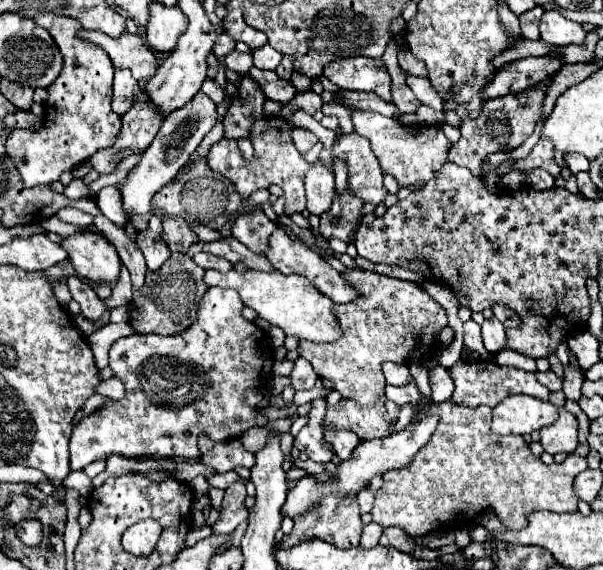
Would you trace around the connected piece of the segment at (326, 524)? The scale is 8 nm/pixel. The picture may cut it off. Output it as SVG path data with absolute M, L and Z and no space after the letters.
M328 494L324 496L318 504L314 504L314 508L302 516L294 518L294 528L290 534L286 534L276 546L273 552L275 553L278 548L288 548L294 544L300 544L308 538L324 538L328 542L334 542L338 548L352 548L360 544L360 536L362 536L362 520L360 520L360 506L356 500L356 494L348 494L348 496L334 496Z

